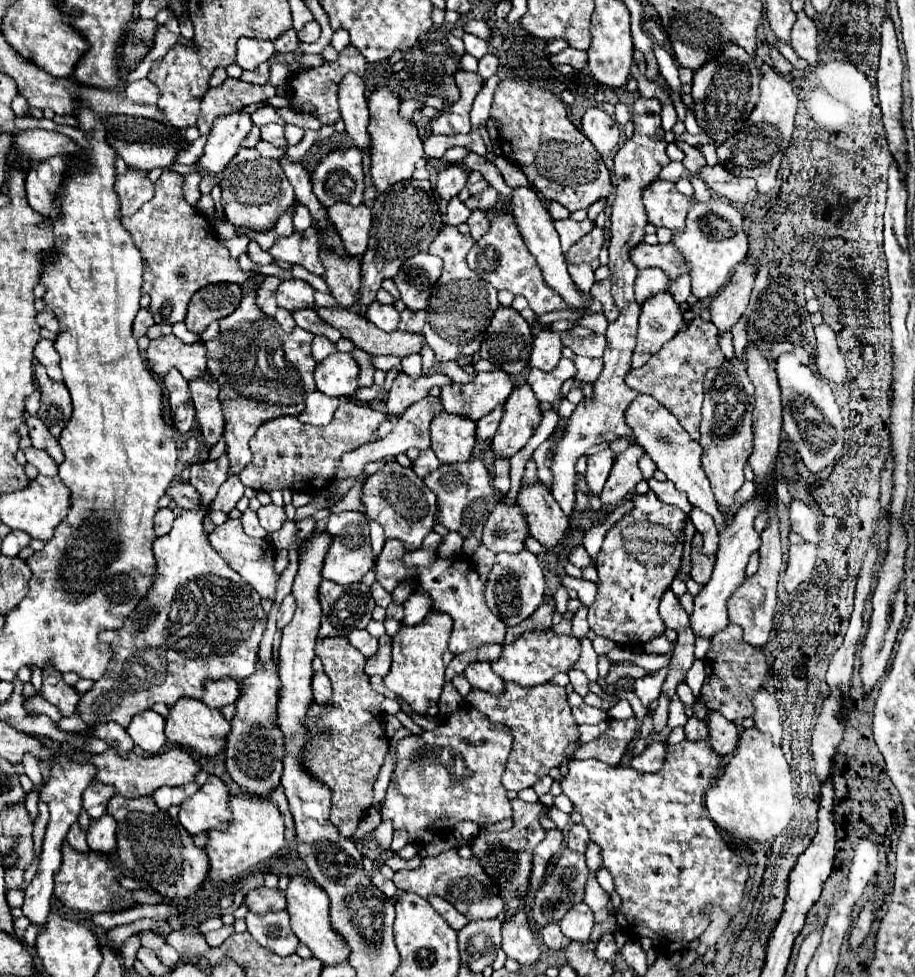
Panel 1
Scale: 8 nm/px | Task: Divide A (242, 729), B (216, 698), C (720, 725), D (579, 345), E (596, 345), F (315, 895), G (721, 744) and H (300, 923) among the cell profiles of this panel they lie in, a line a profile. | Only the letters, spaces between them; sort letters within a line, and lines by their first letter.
A
B
C G
D E
F H

